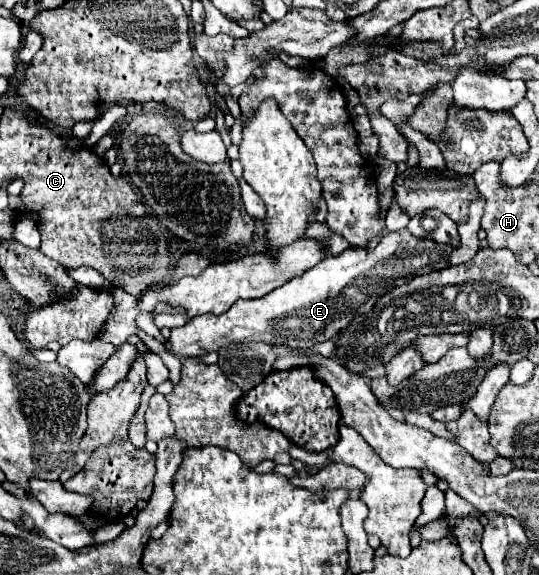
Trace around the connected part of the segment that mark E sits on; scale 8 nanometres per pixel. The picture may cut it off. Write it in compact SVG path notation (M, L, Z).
M407 228L391 232L383 236L373 250L347 248L339 256L325 256L323 262L265 294L265 298L235 302L219 316L203 314L189 320L185 326L171 332L167 350L185 358L217 352L223 346L239 342L311 348L313 344L337 338L355 314L367 314L375 306L377 298L387 294L391 288L401 286L415 276L445 268L451 250L453 248L433 240L415 238Z

